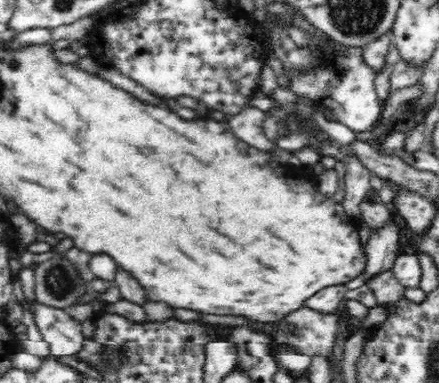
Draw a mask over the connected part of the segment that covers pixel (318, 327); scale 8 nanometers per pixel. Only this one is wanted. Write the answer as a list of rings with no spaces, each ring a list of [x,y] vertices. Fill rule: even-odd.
[[[303,306],[277,320],[273,342],[293,346],[297,353],[327,357],[332,354],[340,330],[341,316]]]

